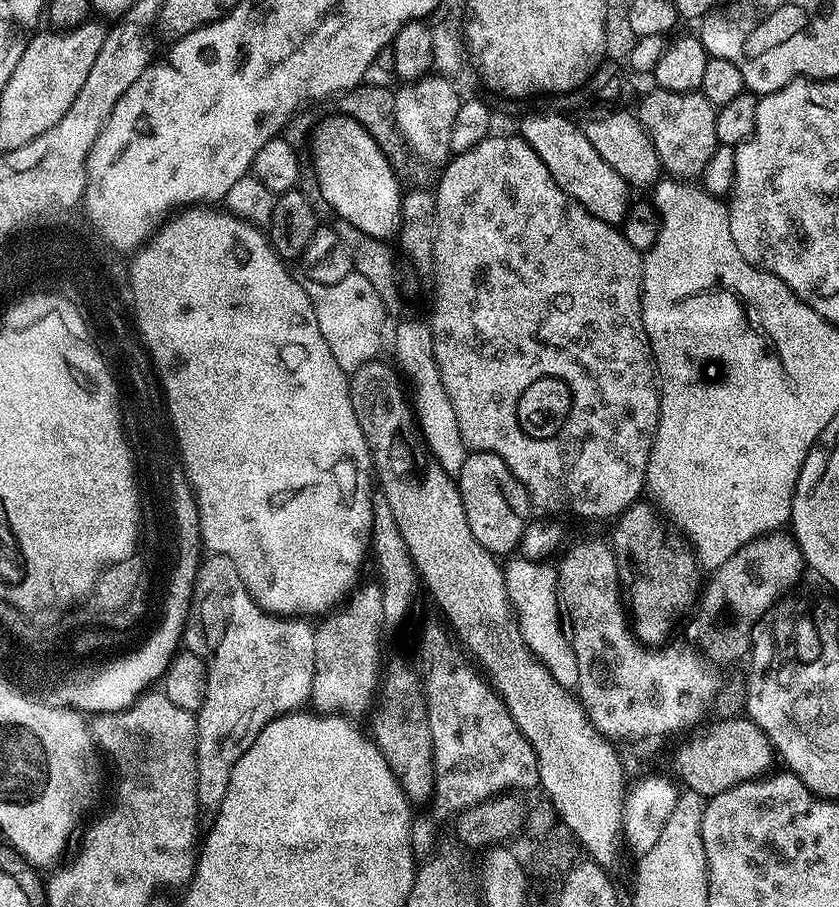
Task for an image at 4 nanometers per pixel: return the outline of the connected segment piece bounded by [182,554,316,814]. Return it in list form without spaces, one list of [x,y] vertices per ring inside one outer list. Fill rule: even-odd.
[[[212,554],[201,563],[192,587],[192,605],[188,607],[182,644],[204,660],[208,671],[206,702],[195,713],[196,802],[205,813],[215,814],[222,806],[226,786],[230,786],[230,774],[238,758],[250,750],[254,738],[279,716],[287,716],[309,703],[314,682],[315,637],[313,625],[307,619],[274,616],[257,606],[230,558]]]

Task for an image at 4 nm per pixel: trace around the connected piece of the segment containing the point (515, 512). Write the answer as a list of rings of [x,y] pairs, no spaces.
[[[469,451],[466,462],[462,462],[462,470],[458,473],[458,483],[462,507],[466,509],[466,522],[470,522],[474,538],[478,538],[486,551],[497,558],[515,553],[529,519],[530,501],[528,491],[524,489],[522,482],[518,482],[518,478],[514,478],[510,466],[506,466],[506,462],[502,462],[502,458],[498,458],[498,454],[493,452]]]

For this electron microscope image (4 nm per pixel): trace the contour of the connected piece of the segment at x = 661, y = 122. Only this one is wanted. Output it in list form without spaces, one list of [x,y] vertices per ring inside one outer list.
[[[653,87],[651,91],[641,98],[638,115],[654,142],[654,150],[658,150],[661,169],[681,182],[703,177],[717,145],[714,134],[717,105],[711,104],[698,90],[675,92]]]

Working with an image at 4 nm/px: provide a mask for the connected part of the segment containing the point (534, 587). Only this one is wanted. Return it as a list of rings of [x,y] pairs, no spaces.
[[[509,559],[509,564],[505,563],[502,569],[505,594],[508,596],[523,644],[561,687],[567,690],[575,689],[578,682],[578,662],[571,639],[566,635],[566,628],[562,623],[560,598],[556,590],[557,569],[553,565],[551,568],[551,563],[548,562],[519,559]]]

